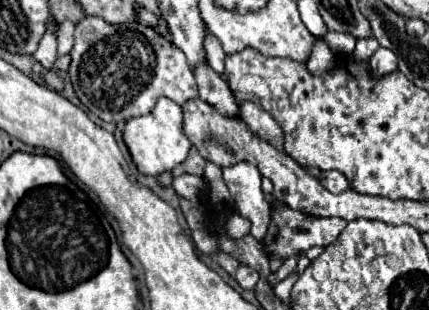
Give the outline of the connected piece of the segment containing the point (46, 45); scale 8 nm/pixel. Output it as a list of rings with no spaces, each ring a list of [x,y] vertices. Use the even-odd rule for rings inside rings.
[[[50,18],[50,20],[46,22],[46,32],[44,32],[40,44],[38,44],[38,50],[36,50],[32,56],[34,56],[34,60],[38,60],[44,68],[50,70],[52,64],[54,64],[54,60],[58,58],[56,48],[58,48],[58,42],[56,42],[56,20]]]

